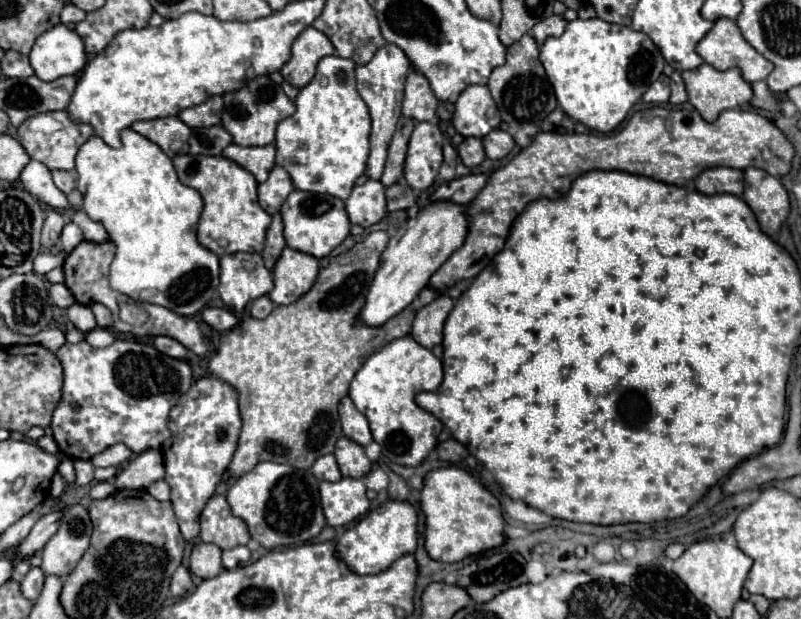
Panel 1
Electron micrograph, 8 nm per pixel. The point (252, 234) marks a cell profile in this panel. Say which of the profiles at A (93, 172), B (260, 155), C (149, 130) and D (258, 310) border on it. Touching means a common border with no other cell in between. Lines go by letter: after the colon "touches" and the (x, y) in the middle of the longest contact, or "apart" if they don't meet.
A: touches (201, 210)
B: touches (241, 167)
C: touches (179, 153)
D: apart

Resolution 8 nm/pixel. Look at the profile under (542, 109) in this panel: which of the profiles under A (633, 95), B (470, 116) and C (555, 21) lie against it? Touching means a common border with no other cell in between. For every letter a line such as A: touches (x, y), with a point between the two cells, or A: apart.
A: touches (547, 77)
B: touches (494, 102)
C: touches (535, 39)

